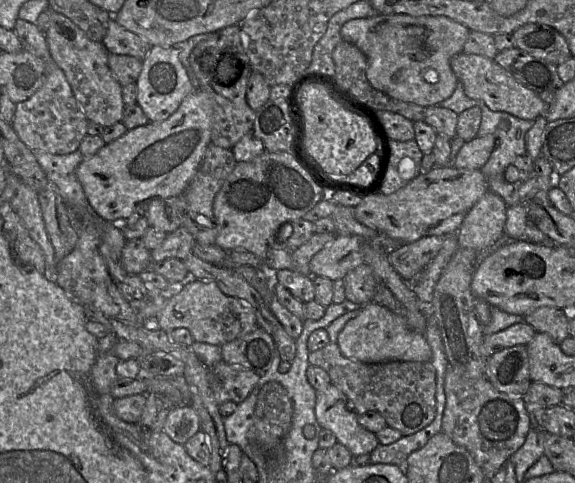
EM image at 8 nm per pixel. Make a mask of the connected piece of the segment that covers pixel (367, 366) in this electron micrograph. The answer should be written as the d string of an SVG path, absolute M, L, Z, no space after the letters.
M329 343L324 348L310 352L310 365L325 370L331 382L346 396L357 415L368 411L380 413L387 426L398 430L402 436L409 436L427 427L436 416L436 371L431 361L427 362L385 362L361 363L343 356L337 343Z

